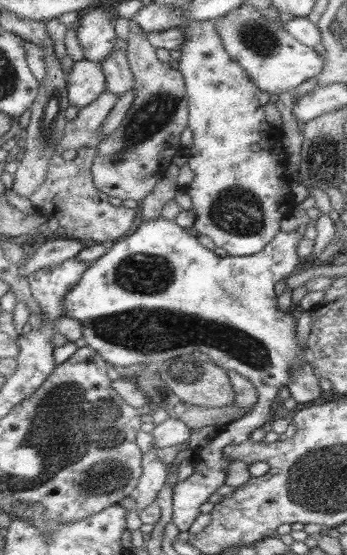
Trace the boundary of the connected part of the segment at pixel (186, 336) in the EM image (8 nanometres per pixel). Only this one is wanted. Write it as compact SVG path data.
M160 215L147 221L137 220L136 227L134 227L133 230L124 237L110 243L109 249L100 258L97 258L94 263L88 266L88 269L80 275L76 286L73 286L72 290L69 290L65 294L63 300L64 316L75 318L77 321L80 321L80 324L83 325L82 337L86 342L86 346L96 350L96 352L101 355L102 360L105 360L108 365L112 365L117 369L130 365L138 367L144 364L157 364L158 362L168 360L169 358L176 358L181 355L195 355L196 353L203 352L209 356L208 360L212 361L214 364L222 367L226 371L234 371L240 374L241 377L248 379L257 390L257 401L244 416L237 418L232 422L227 422L223 426L220 425L211 441L208 441L205 445L194 449L191 459L191 462L194 463L194 472L192 472L192 475L188 476L185 480L176 483L172 488L171 522L180 533L188 531L190 525L195 520L194 518L199 515L199 506L204 505L204 503L212 498L212 496L214 497L216 489L225 484L228 463L232 461L226 459L226 456L223 454L223 446L240 444L247 441L250 433L255 428L261 427L264 422L270 420L272 415L272 411L270 411L272 410L270 403L272 399L277 396L278 390L280 390L282 386L287 385L287 382L291 379L291 374L302 363L306 363L306 356L302 353L302 350L294 336L296 322L294 322L291 315L286 313L286 310L279 310L277 308L277 296L274 291L272 291L277 280L286 279L294 268L296 266L298 267L298 262L300 262L300 260L298 260L299 256L297 255L296 249L300 237L301 236L297 233L296 229L289 232L279 230L274 234L272 240L263 246L262 250L255 252L254 254L245 257L231 257L230 255L219 257L214 254L213 251L200 245L196 237L186 232L186 229L180 228L180 226L178 226L173 220L166 220Z

